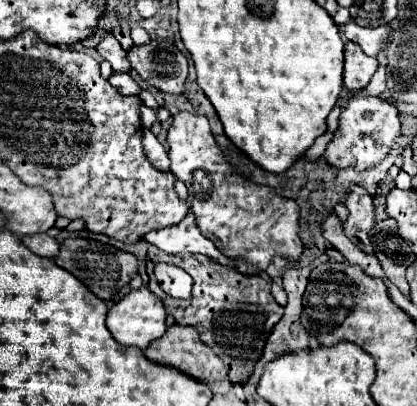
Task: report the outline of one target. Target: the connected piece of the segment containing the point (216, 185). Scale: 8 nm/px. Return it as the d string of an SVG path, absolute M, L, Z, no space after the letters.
M179 111L173 117L173 125L167 135L169 143L169 159L171 159L171 171L177 179L181 179L189 189L189 203L197 219L197 227L201 229L203 237L211 239L215 247L227 255L227 257L243 257L237 259L237 269L245 275L255 275L257 271L265 271L271 263L273 255L283 255L291 259L299 259L303 253L303 243L299 239L299 207L293 199L285 199L275 189L257 185L245 177L241 177L227 161L217 145L209 119L205 115L195 115L189 111Z

